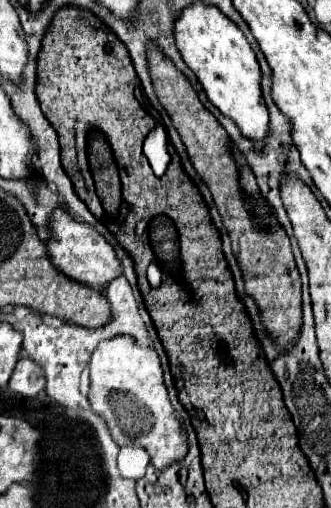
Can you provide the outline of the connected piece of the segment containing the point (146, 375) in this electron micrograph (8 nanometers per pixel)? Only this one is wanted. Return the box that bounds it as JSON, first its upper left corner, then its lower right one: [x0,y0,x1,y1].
[90,335,188,469]

